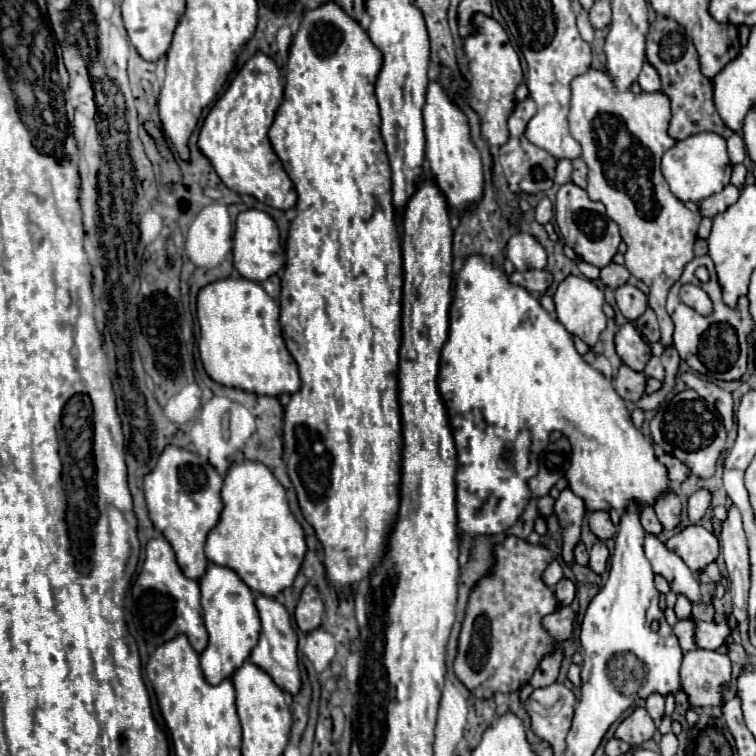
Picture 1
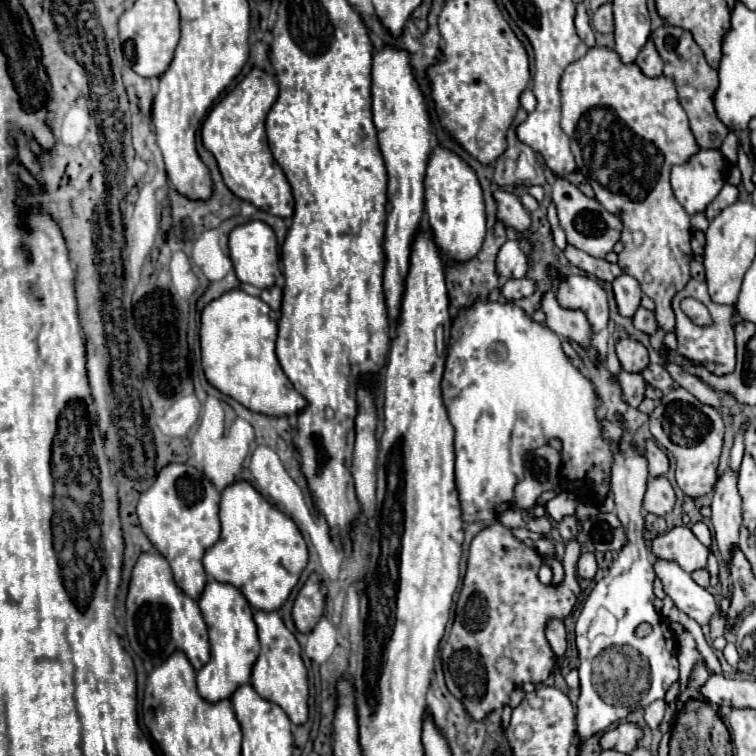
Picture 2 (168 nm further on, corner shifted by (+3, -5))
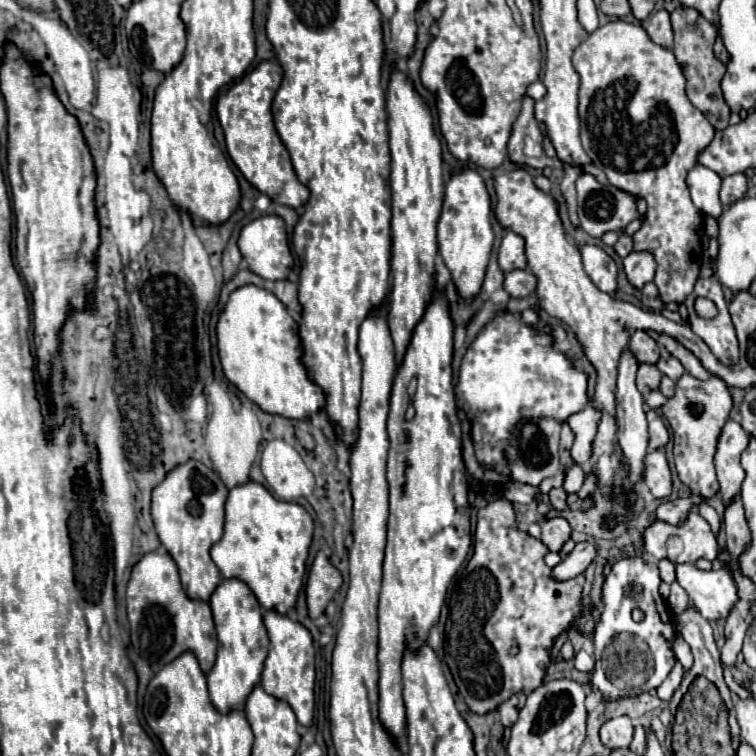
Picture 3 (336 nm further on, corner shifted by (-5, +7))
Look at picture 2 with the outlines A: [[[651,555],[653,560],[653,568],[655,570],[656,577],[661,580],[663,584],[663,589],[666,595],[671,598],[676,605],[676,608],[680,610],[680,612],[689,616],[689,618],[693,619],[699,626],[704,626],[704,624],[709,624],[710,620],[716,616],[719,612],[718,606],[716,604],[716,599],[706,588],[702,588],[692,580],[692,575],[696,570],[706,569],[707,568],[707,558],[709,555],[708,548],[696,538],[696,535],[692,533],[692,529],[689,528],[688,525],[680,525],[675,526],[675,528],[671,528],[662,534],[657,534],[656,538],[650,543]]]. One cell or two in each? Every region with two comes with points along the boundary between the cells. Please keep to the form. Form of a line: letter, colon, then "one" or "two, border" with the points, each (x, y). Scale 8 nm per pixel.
A: two, border (654, 559), (661, 558), (674, 561), (690, 574)

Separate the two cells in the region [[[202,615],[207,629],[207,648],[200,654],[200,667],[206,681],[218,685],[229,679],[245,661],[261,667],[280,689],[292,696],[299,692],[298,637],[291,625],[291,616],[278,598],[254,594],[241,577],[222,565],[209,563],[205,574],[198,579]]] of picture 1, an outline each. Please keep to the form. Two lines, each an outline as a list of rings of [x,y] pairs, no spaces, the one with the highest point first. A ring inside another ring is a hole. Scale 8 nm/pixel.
[[[209,563],[205,574],[198,579],[201,593],[202,615],[207,629],[207,648],[200,654],[200,667],[206,681],[218,685],[229,679],[233,672],[249,660],[261,631],[257,607],[254,606],[255,594],[247,587],[241,577],[222,565]]]
[[[256,594],[254,606],[257,607],[258,618],[260,618],[261,622],[261,631],[259,640],[251,651],[248,661],[255,663],[257,667],[261,667],[280,689],[285,689],[292,696],[295,696],[302,685],[299,673],[300,664],[298,662],[298,637],[291,625],[292,618],[287,608],[279,603],[278,598]]]

